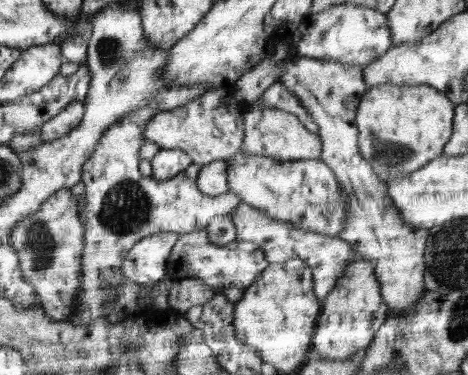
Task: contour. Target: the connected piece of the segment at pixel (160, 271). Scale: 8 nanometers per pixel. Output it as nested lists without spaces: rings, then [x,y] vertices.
[[[159,232],[141,238],[123,263],[123,275],[142,286],[157,285],[167,276],[168,257],[179,233]]]

